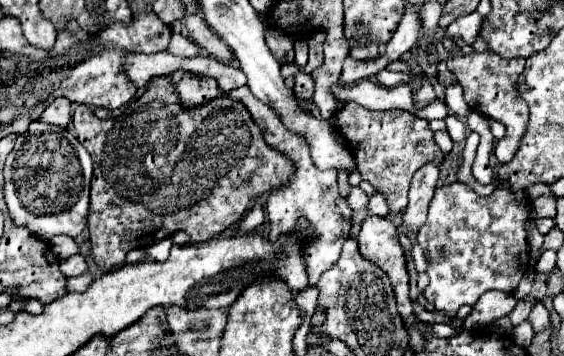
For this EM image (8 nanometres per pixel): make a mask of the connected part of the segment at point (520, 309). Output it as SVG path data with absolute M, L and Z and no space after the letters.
M532 299L518 301L516 309L514 309L514 311L508 315L514 327L520 325L522 321L526 321L526 317L528 317L528 311L530 311L530 305L534 305L534 301L532 301Z

